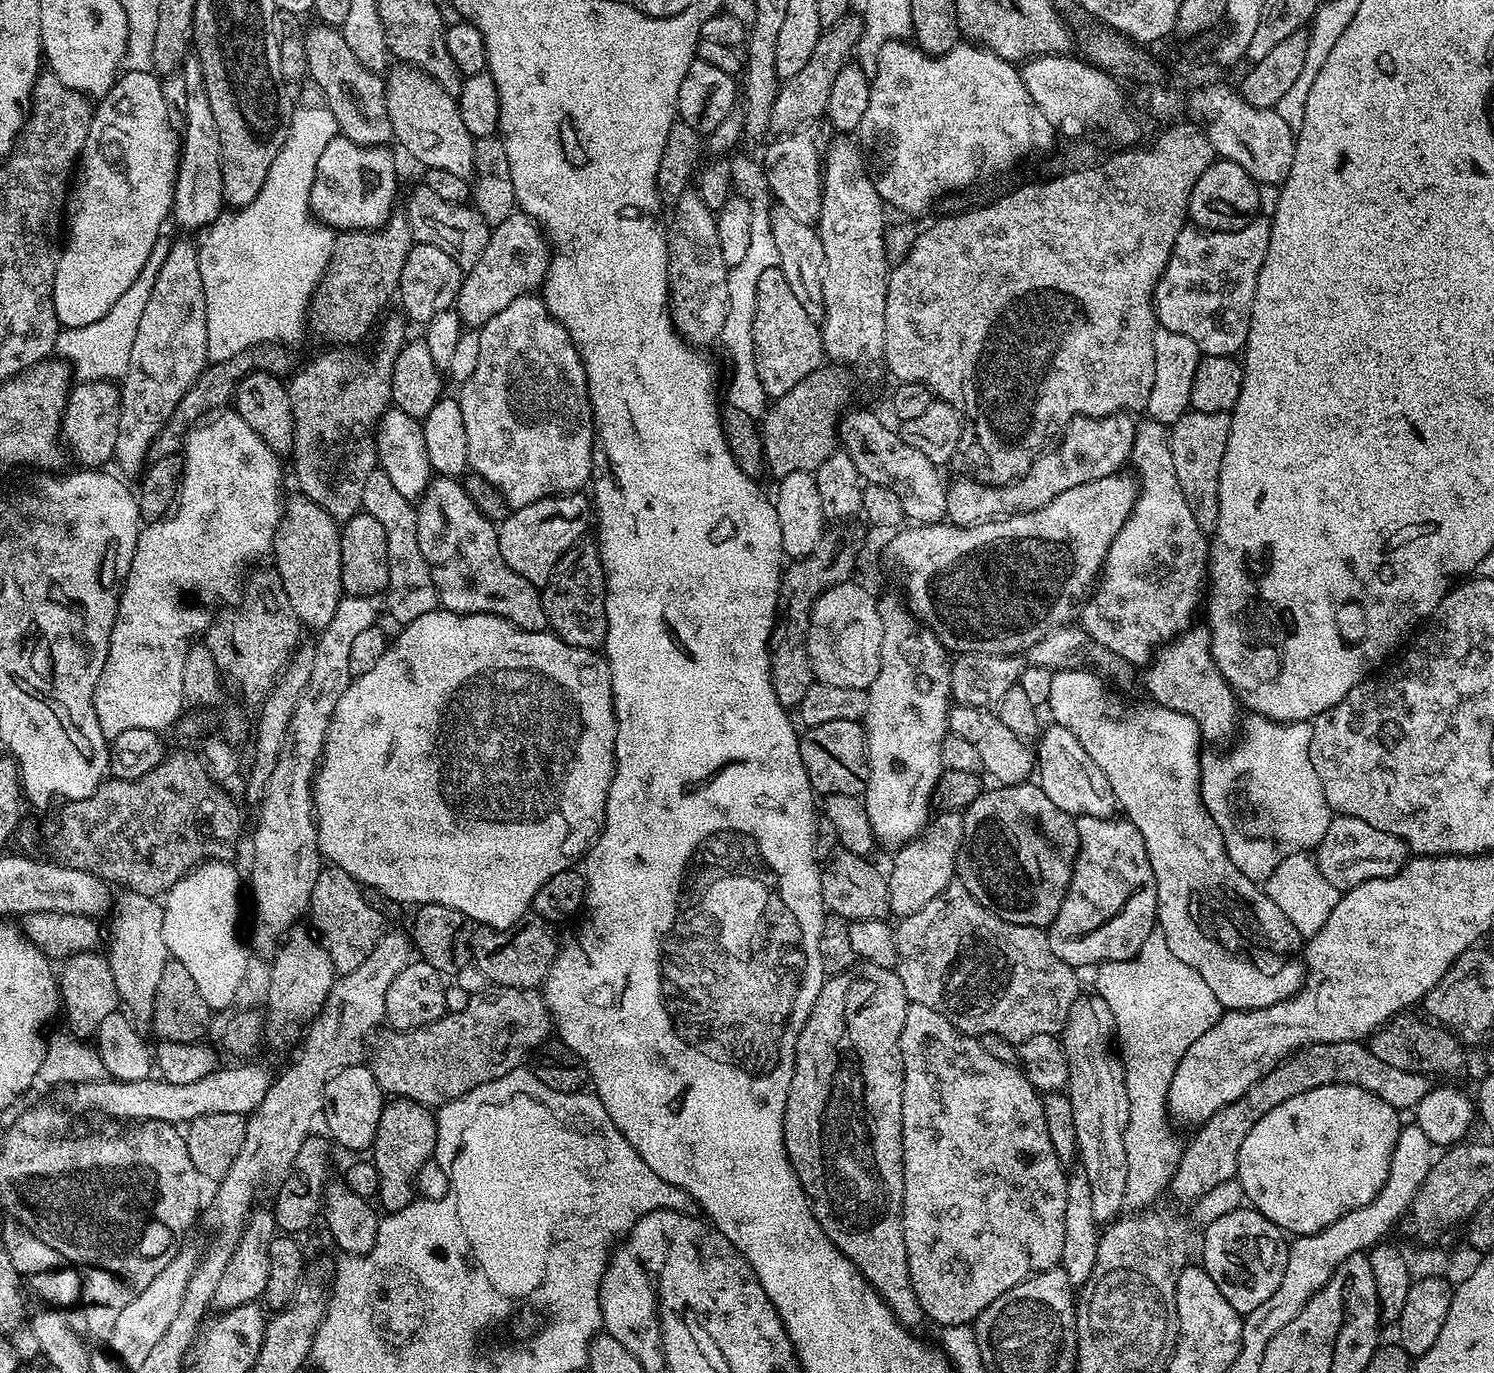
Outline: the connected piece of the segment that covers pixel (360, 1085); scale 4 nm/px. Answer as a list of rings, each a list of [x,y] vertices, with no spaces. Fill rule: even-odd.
[[[358,1063],[342,1070],[342,1074],[334,1074],[334,1078],[330,1078],[324,1087],[322,1116],[323,1119],[328,1119],[327,1135],[337,1145],[340,1143],[352,1152],[360,1152],[363,1148],[364,1151],[371,1149],[385,1103],[385,1093],[380,1091],[371,1067]]]

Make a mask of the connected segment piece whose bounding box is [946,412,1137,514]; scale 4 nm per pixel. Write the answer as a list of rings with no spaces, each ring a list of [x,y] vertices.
[[[1114,412],[1109,416],[1077,416],[1064,429],[1059,443],[1041,452],[1038,459],[1032,461],[1025,476],[999,486],[979,482],[963,484],[960,480],[949,483],[946,506],[956,510],[963,504],[973,504],[976,508],[1004,508],[1000,510],[1008,514],[1046,506],[1046,502],[1058,498],[1058,494],[1074,490],[1074,486],[1092,486],[1098,478],[1117,475],[1123,469],[1120,467],[1132,459],[1136,425],[1137,421],[1127,412]]]

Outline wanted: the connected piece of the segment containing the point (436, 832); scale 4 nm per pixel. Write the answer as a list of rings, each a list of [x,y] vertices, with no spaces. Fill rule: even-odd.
[[[437,610],[430,614],[422,614],[422,618],[411,620],[404,626],[403,632],[389,643],[387,650],[378,658],[374,670],[366,670],[366,674],[355,677],[347,690],[338,698],[328,733],[324,739],[324,755],[320,758],[320,766],[314,777],[314,811],[316,813],[316,844],[320,847],[320,855],[335,867],[346,870],[356,879],[357,884],[368,890],[375,890],[394,898],[402,906],[419,906],[421,904],[441,904],[454,910],[462,910],[468,919],[480,926],[490,928],[509,928],[518,918],[529,915],[534,894],[546,882],[546,878],[554,878],[562,870],[573,867],[592,847],[593,840],[600,834],[604,826],[604,811],[608,805],[608,791],[612,785],[612,775],[616,773],[616,715],[612,709],[612,679],[607,659],[599,651],[591,648],[570,646],[556,637],[555,632],[523,632],[509,620],[503,620],[490,614],[470,614],[465,616],[459,612]]]

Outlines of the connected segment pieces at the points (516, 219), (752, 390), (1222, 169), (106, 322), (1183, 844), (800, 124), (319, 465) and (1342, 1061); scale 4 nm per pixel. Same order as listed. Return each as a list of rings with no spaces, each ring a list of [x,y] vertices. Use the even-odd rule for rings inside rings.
[[[512,212],[506,222],[489,231],[482,258],[464,272],[464,281],[460,284],[454,305],[461,325],[479,330],[494,318],[494,314],[498,314],[498,310],[506,310],[514,298],[535,293],[544,283],[549,259],[550,244],[540,225],[525,212]]]
[[[758,198],[752,200],[752,225],[750,226],[750,246],[746,250],[746,258],[742,262],[731,265],[728,274],[728,309],[726,322],[718,337],[724,343],[724,352],[732,363],[732,381],[728,384],[728,401],[731,407],[743,410],[746,414],[757,418],[763,417],[770,407],[770,397],[762,390],[762,382],[758,378],[758,362],[754,350],[754,310],[756,309],[756,291],[758,278],[762,278],[765,270],[777,267],[778,246],[774,244],[772,233],[772,214],[770,204]]]
[[[1223,158],[1213,159],[1212,165],[1204,171],[1202,178],[1198,178],[1198,182],[1194,182],[1194,190],[1188,199],[1187,219],[1201,230],[1236,232],[1238,229],[1251,224],[1254,217],[1259,213],[1256,211],[1260,208],[1260,192],[1262,192],[1261,185],[1257,184],[1256,180],[1245,168],[1238,166],[1238,162],[1230,162]]]
[[[158,238],[150,250],[150,258],[146,258],[146,266],[130,284],[130,290],[98,318],[98,322],[90,322],[81,328],[64,328],[56,338],[55,351],[59,359],[65,361],[75,379],[119,381],[128,372],[130,366],[130,350],[134,350],[134,338],[138,334],[138,324],[142,322],[142,312],[146,310],[146,302],[150,302],[150,294],[154,290],[154,282],[158,272],[166,263],[169,241]]]
[[[1077,666],[1053,671],[1046,708],[1052,711],[1051,719],[1070,730],[1098,764],[1119,811],[1124,811],[1121,813],[1142,834],[1154,870],[1158,931],[1166,938],[1166,946],[1186,966],[1194,966],[1202,974],[1206,986],[1214,990],[1221,1009],[1265,1008],[1296,995],[1306,971],[1303,959],[1297,955],[1302,948],[1300,931],[1274,906],[1267,891],[1246,878],[1228,856],[1222,834],[1200,797],[1202,737],[1194,718],[1155,702],[1123,704],[1108,693],[1099,675],[1096,677],[1082,669]]]
[[[859,15],[843,16],[837,24],[825,27],[818,38],[818,46],[814,46],[814,54],[806,61],[806,66],[794,74],[794,78],[783,81],[780,93],[774,98],[774,106],[770,114],[771,131],[776,134],[798,132],[812,126],[819,116],[823,117],[830,102],[830,89],[834,87],[834,80],[849,63],[852,47],[861,39],[865,39],[863,19]]]
[[[388,324],[380,336],[380,353],[376,356],[376,368],[367,368],[356,364],[348,350],[328,350],[321,356],[313,358],[309,364],[300,368],[300,373],[288,384],[288,393],[294,414],[296,439],[294,457],[296,456],[296,480],[300,483],[299,491],[310,498],[322,510],[331,514],[337,522],[349,520],[362,508],[362,489],[366,486],[368,469],[378,466],[376,459],[376,425],[380,423],[385,412],[392,404],[392,363],[396,354],[405,343],[403,336],[394,325]]]
[[[1360,1040],[1346,1042],[1326,1042],[1325,1044],[1309,1044],[1299,1052],[1292,1053],[1278,1067],[1270,1070],[1242,1098],[1230,1102],[1222,1110],[1218,1110],[1209,1120],[1195,1129],[1196,1137],[1189,1144],[1183,1145],[1180,1153],[1180,1164],[1172,1176],[1170,1192],[1176,1196],[1205,1196],[1214,1186],[1233,1179],[1238,1166],[1238,1150],[1242,1150],[1242,1142],[1246,1142],[1246,1134],[1254,1130],[1254,1122],[1274,1106],[1282,1106],[1286,1098],[1294,1098],[1298,1094],[1306,1094],[1306,1090],[1318,1090],[1318,1086],[1358,1086],[1362,1090],[1374,1093],[1382,1102],[1393,1105],[1396,1097],[1412,1094],[1416,1100],[1423,1102],[1426,1094],[1432,1091],[1434,1084],[1423,1072],[1402,1070],[1398,1066],[1390,1066],[1390,1062],[1382,1062],[1372,1053],[1371,1047]]]

